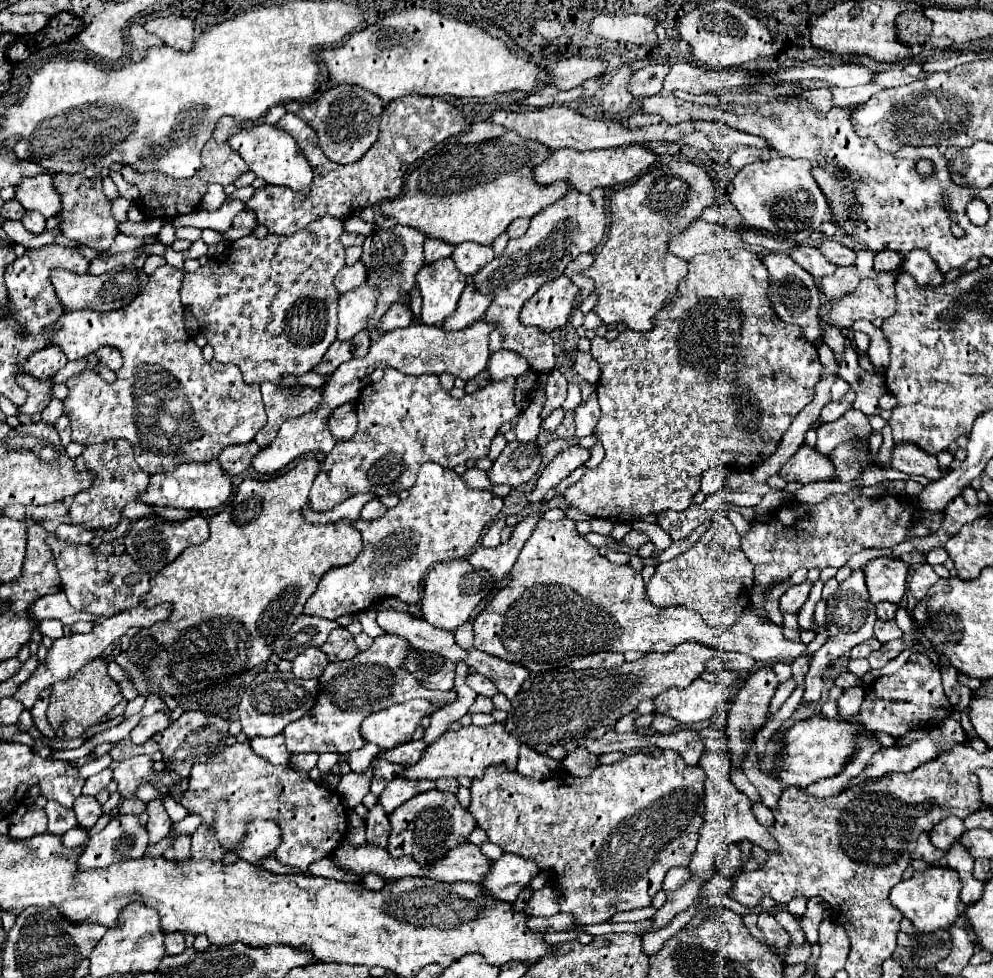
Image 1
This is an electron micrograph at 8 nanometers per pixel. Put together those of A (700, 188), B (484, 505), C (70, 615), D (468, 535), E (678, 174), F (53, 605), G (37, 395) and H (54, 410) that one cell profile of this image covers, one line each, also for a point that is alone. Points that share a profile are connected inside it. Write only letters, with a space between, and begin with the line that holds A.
A E
B D
C F
G
H

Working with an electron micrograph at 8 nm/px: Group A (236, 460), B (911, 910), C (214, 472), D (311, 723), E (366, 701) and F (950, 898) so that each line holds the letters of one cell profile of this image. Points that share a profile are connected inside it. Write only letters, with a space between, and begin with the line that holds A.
A
B F
C
D E

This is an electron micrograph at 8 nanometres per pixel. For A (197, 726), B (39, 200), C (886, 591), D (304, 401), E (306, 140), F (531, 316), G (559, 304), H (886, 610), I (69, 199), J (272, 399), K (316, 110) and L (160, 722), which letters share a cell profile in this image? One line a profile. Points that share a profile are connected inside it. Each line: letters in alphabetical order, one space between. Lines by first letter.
A
B
C
D J
E
F G
H
I
K
L

